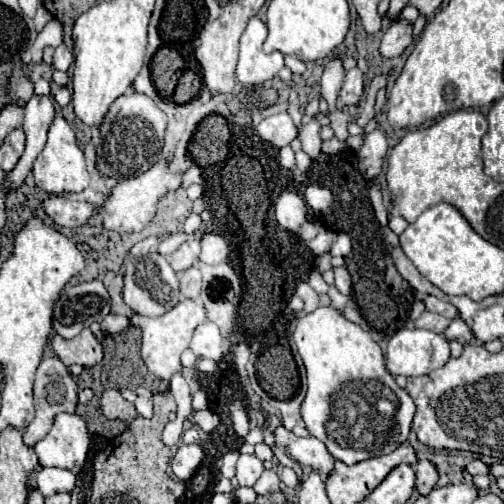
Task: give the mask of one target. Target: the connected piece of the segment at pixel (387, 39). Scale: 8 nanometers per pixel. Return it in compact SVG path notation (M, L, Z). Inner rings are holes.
M396 18L382 36L380 54L386 58L400 56L408 48L410 42L412 42L412 22L404 18Z

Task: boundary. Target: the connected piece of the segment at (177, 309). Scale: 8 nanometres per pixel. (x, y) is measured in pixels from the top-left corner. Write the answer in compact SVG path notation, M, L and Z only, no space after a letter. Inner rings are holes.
M180 300L172 310L168 310L164 316L158 318L148 318L148 316L140 316L134 314L132 324L138 326L142 330L142 348L140 348L140 356L144 360L144 364L148 366L148 370L162 380L170 380L170 376L174 372L180 372L180 354L190 346L192 334L194 330L206 322L206 308L194 300Z

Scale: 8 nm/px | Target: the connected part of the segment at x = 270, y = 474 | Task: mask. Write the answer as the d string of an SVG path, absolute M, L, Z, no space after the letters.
M264 470L264 474L258 478L258 482L254 484L254 490L256 494L272 494L272 492L278 492L280 490L280 478L274 470Z

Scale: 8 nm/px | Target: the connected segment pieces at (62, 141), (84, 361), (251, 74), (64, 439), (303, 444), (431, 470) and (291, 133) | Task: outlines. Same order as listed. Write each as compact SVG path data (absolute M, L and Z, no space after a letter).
M62 116L54 118L50 132L48 132L48 142L46 142L44 150L38 154L34 166L36 168L32 168L32 172L34 172L36 184L42 190L46 190L48 194L82 192L90 182L90 176L86 172L86 164L84 164L84 152L82 152L78 140L74 136L74 130L70 128L70 124Z
M84 328L84 332L80 332L76 338L70 338L70 340L56 334L52 338L52 348L56 348L56 356L66 366L80 364L82 368L92 368L100 364L104 356L104 346L92 334L90 328Z
M252 18L240 38L240 60L236 68L236 78L244 84L262 84L272 80L284 66L284 56L280 52L266 54L262 44L268 36L268 26L260 18Z
M60 414L56 416L50 432L36 442L34 450L40 466L76 470L84 466L90 442L88 426L78 414Z
M280 426L274 432L274 436L276 436L276 444L288 448L290 456L298 464L310 466L312 470L318 470L324 478L332 474L336 458L328 452L328 448L326 448L326 444L322 440L316 440L314 436L310 436L310 438L296 438L284 426Z
M418 460L416 464L416 490L424 496L438 482L438 470L430 460Z
M280 112L280 114L274 114L270 118L264 118L256 126L256 132L262 140L266 140L278 148L288 146L294 138L298 138L298 128L288 112Z

